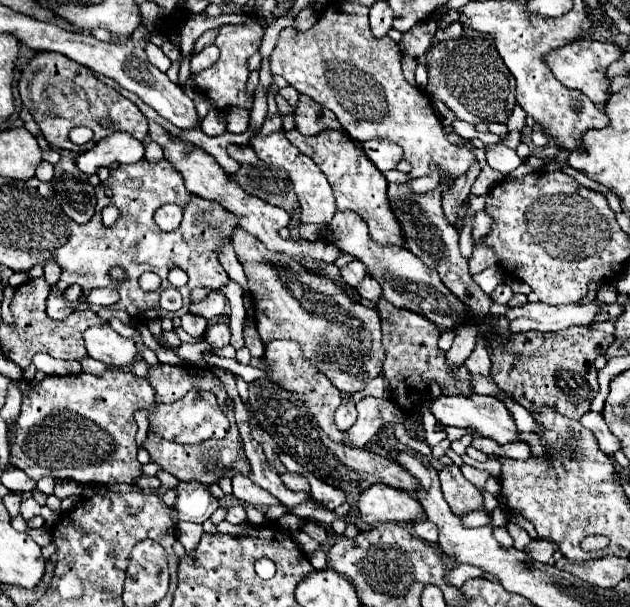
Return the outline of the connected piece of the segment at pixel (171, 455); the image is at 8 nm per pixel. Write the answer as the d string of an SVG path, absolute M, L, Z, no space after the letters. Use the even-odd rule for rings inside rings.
M228 411L226 415L230 417L230 423L232 423L226 439L218 439L218 441L212 439L210 443L198 443L198 445L180 445L180 443L158 439L154 433L149 431L142 447L150 453L154 463L158 463L164 471L172 473L180 481L192 481L194 479L198 483L208 485L208 483L216 483L228 469L236 469L242 475L248 475L248 471L250 471L248 461L246 461L244 453L238 449L238 429L234 425L234 413Z

